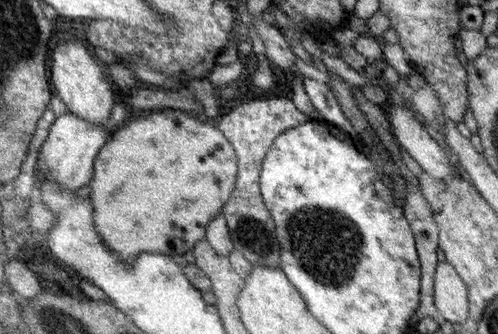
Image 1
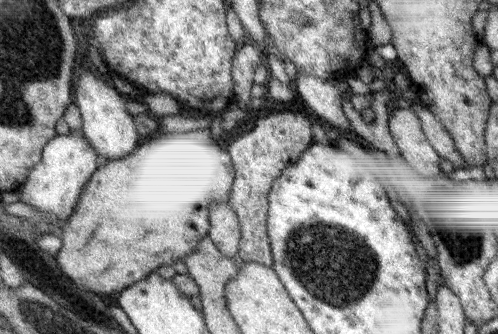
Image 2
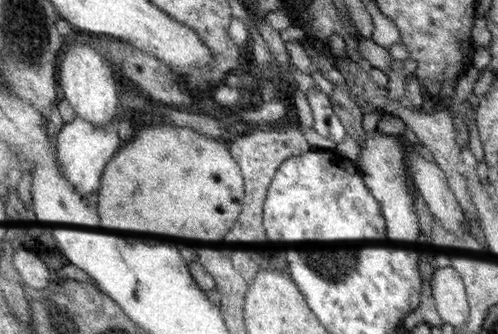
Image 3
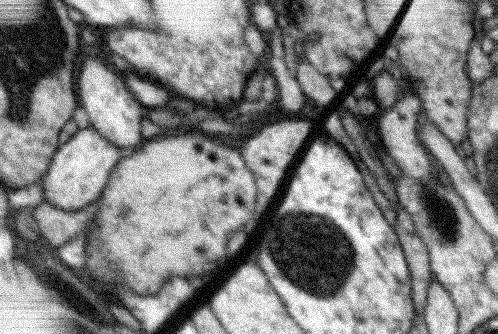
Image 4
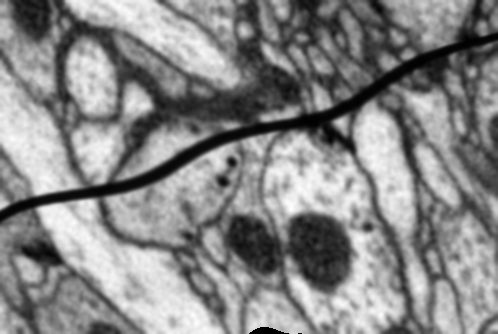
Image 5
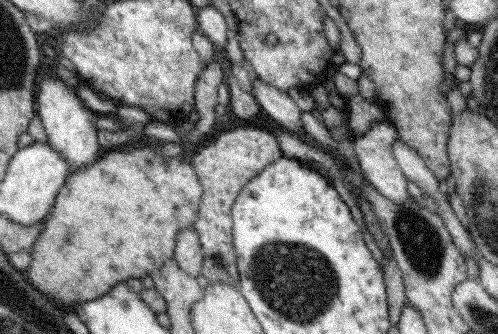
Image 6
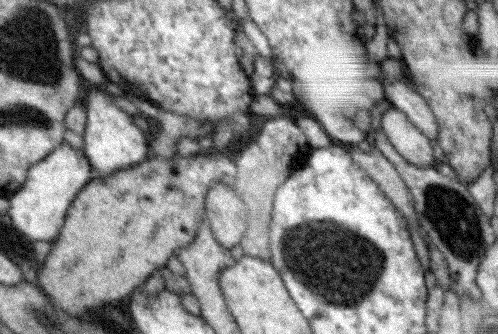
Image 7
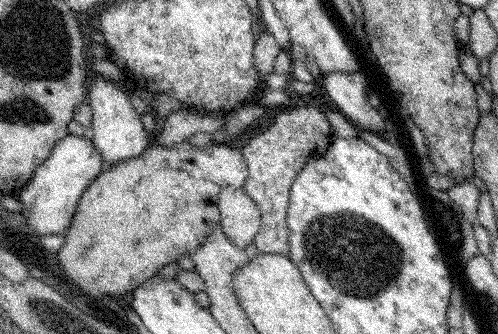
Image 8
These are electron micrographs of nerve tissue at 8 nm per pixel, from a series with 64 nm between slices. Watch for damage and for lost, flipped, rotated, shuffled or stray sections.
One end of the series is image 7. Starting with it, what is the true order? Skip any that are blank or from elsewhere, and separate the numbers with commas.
7, 8, 2, 6, 4, 1, 3, 5

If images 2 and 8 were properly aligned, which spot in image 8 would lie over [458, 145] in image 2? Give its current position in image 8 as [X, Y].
[440, 152]

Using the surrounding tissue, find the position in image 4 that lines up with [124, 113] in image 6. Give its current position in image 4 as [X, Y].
[173, 107]

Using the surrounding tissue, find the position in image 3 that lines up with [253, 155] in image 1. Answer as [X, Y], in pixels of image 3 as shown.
[258, 182]

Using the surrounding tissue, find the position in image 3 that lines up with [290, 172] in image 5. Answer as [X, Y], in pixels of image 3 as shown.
[293, 198]

